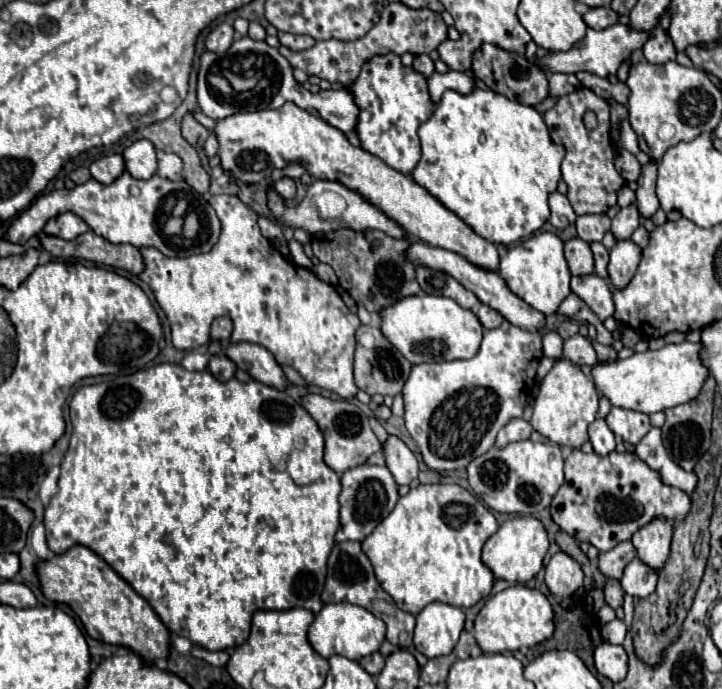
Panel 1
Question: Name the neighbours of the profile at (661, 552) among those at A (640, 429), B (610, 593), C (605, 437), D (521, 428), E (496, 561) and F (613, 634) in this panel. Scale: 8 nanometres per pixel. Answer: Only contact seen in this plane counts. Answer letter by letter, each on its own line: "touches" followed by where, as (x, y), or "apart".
A: apart
B: apart
C: apart
D: apart
E: apart
F: apart

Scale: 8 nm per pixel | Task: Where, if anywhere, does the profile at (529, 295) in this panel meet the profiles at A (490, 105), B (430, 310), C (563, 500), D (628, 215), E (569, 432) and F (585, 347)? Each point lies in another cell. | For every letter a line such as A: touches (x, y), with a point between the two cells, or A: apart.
A: touches (526, 238)
B: apart
C: apart
D: apart
E: apart
F: apart

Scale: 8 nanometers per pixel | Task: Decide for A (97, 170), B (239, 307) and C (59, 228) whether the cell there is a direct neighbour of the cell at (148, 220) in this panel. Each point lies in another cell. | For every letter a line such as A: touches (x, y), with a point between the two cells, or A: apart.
A: touches (110, 182)
B: touches (159, 250)
C: touches (66, 212)

